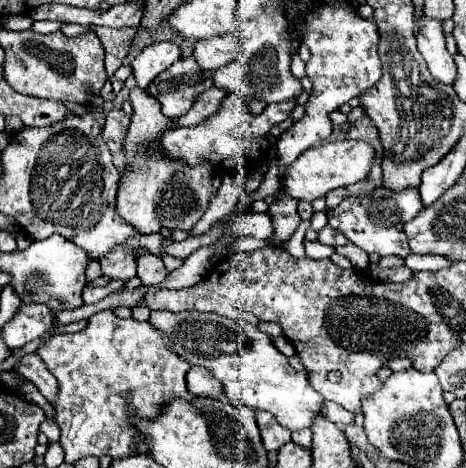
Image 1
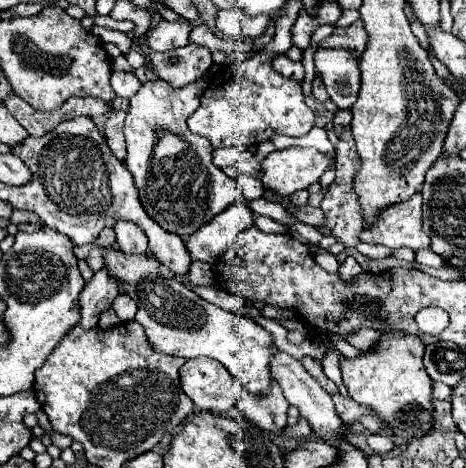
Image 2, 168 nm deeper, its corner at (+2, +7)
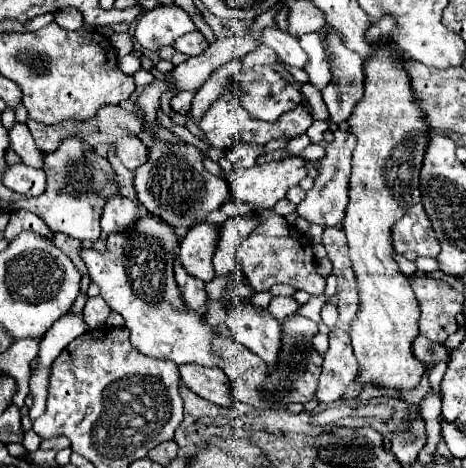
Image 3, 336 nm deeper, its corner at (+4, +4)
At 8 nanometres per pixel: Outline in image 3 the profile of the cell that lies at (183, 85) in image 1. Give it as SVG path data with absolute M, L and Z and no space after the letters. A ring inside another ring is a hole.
M193 31L193 33L187 33L187 35L183 35L181 39L177 39L175 49L181 51L181 53L187 53L187 55L191 55L191 57L195 57L195 55L201 55L201 51L205 51L207 45L209 45L209 43L207 43L207 39L203 37L203 33L201 33L201 31Z

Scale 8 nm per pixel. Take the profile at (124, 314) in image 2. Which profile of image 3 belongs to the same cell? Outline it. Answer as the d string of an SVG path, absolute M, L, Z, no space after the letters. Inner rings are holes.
M93 297L87 301L87 305L83 309L83 321L89 325L89 329L103 327L109 313L111 313L109 305L101 297Z

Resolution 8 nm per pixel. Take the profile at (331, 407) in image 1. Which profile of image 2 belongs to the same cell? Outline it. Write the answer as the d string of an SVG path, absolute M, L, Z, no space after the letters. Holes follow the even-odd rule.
M305 358L303 360L305 362L305 368L307 368L307 372L311 374L311 376L315 376L315 380L323 386L323 390L327 390L327 394L337 394L337 386L323 374L323 370L321 370L321 366L319 366L319 362L317 360L313 360L313 358Z

